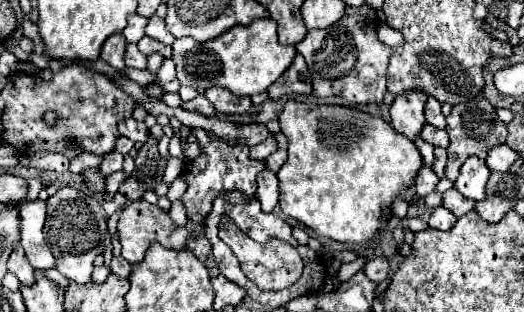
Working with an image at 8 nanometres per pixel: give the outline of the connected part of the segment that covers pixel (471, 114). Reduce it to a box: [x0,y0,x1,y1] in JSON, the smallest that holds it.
[445,97,507,179]

